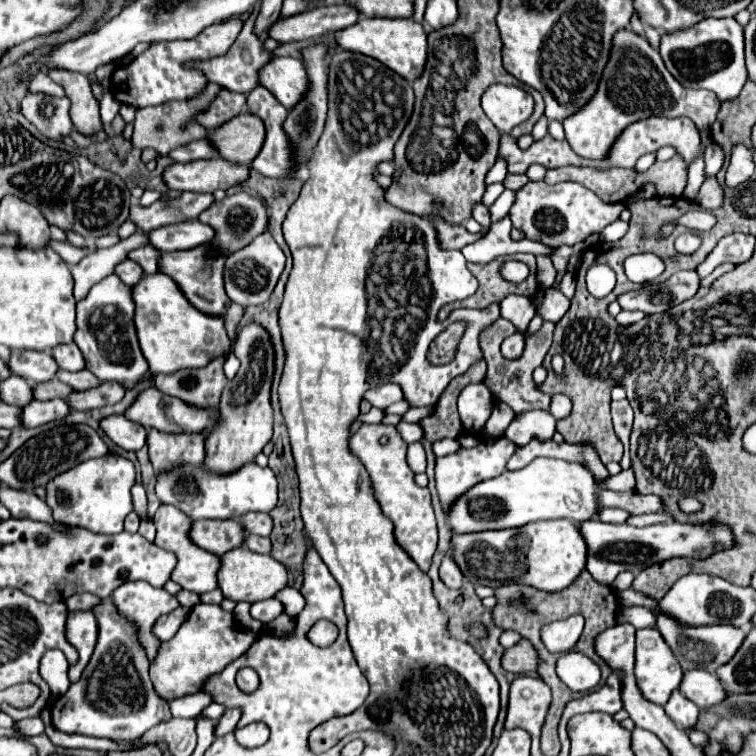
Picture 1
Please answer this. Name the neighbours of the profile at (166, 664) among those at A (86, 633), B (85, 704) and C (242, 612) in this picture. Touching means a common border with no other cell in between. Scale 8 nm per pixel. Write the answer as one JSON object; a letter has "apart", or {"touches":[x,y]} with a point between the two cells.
{"A":"apart","B":{"touches":[152,685]},"C":{"touches":[243,626]}}

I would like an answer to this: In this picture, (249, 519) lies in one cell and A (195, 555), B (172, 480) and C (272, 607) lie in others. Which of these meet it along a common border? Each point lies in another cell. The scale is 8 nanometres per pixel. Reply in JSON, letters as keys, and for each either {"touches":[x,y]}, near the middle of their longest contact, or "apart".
{"A":"apart","B":{"touches":[253,511]},"C":"apart"}

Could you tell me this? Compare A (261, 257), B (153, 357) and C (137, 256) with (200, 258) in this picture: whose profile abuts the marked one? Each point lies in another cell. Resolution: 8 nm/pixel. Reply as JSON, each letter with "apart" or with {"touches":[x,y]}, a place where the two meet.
{"A":{"touches":[224,287]},"B":{"touches":[195,307]},"C":{"touches":[156,262]}}

